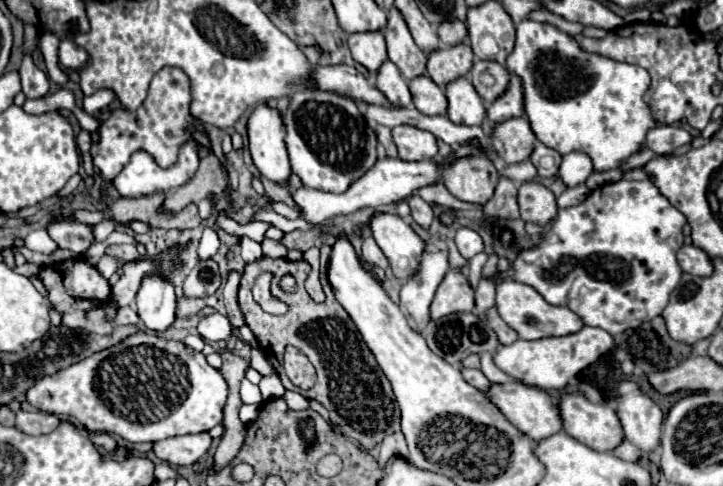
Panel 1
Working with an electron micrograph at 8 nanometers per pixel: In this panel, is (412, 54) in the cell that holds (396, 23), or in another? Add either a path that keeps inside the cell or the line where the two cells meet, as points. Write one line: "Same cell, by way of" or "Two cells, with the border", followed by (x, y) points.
Same cell, by way of (412, 53)

